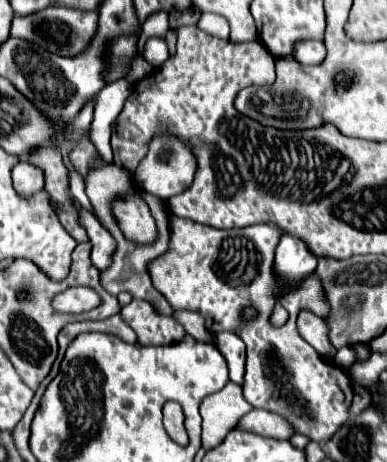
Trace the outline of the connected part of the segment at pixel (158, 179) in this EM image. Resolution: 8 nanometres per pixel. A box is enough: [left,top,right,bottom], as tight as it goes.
[134,134,198,200]

